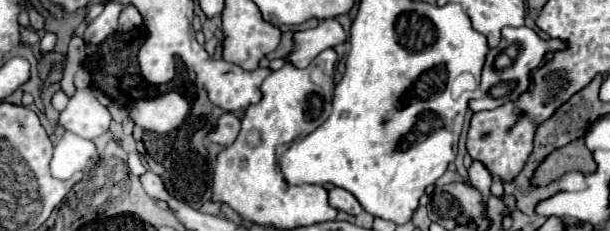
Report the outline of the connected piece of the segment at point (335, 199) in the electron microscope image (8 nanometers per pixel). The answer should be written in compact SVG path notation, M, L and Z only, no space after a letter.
M333 187L329 191L329 205L335 207L337 211L345 211L349 215L361 213L361 205L355 201L355 197L351 197L351 193L347 193L345 189L339 189L339 187Z

